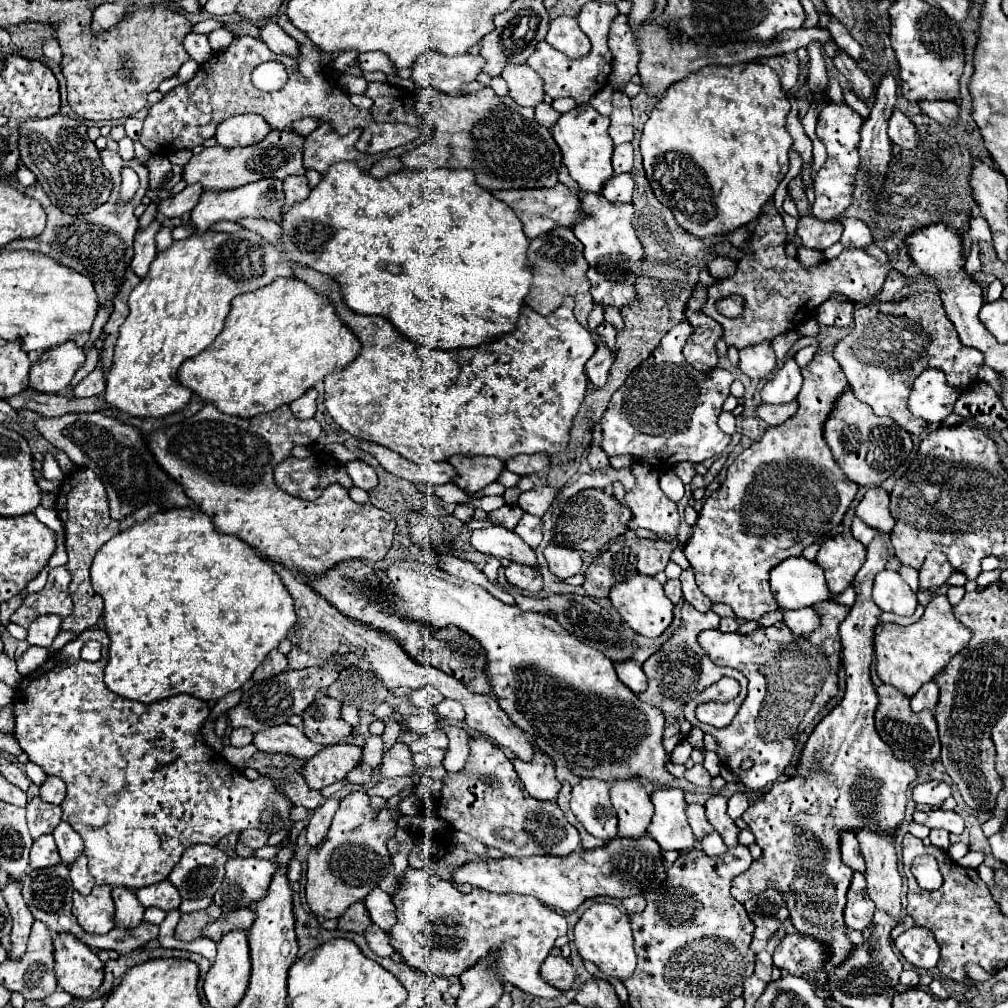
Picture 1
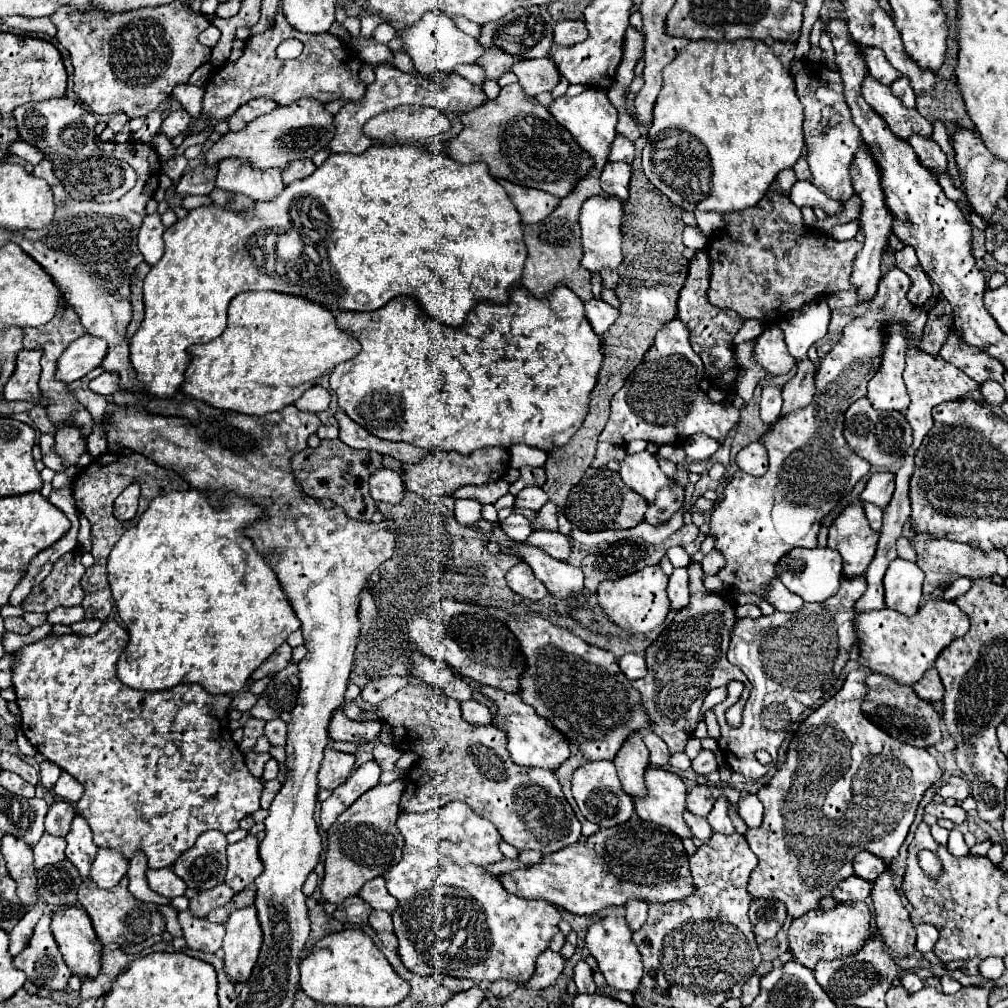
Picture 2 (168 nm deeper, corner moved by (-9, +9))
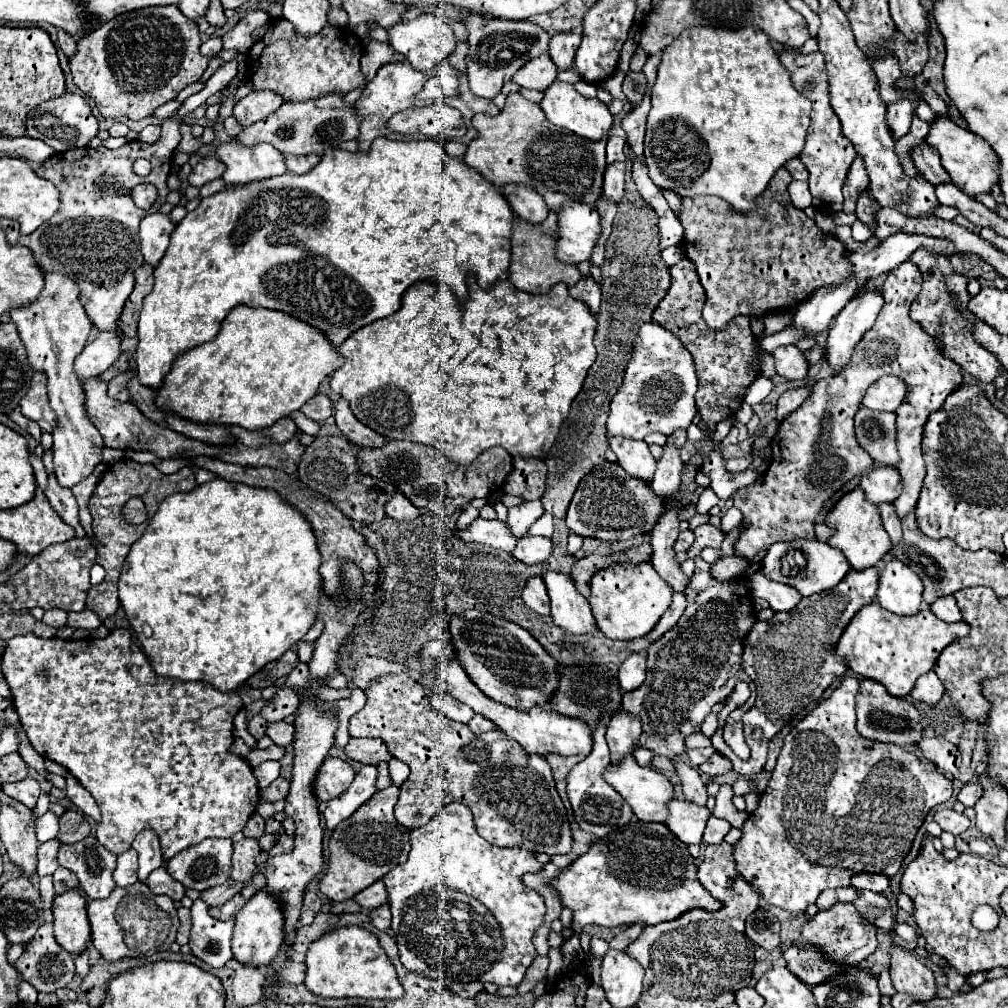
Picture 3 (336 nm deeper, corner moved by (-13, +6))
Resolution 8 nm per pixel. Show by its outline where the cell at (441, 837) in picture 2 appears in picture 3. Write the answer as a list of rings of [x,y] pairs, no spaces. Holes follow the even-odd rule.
[[[450,803],[450,805],[442,807],[424,827],[410,831],[410,843],[412,843],[412,849],[408,855],[408,861],[398,865],[394,871],[390,871],[382,879],[386,885],[386,891],[388,891],[388,905],[392,911],[392,931],[394,931],[396,943],[398,943],[400,963],[410,971],[418,971],[424,977],[434,977],[438,981],[460,981],[460,983],[464,983],[464,981],[482,981],[482,983],[490,981],[496,985],[518,985],[522,981],[526,969],[530,967],[530,963],[536,957],[532,937],[534,937],[536,929],[542,925],[544,913],[546,913],[544,899],[540,897],[540,893],[536,893],[534,889],[528,889],[522,883],[522,875],[530,873],[530,869],[542,869],[542,863],[538,863],[536,853],[522,849],[522,847],[494,847],[494,845],[490,845],[488,841],[478,837],[474,823],[472,823],[472,817],[470,817],[470,811],[460,803]]]

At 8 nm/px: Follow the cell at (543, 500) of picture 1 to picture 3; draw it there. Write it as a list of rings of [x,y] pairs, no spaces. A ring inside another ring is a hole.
[[[528,501],[520,507],[510,507],[508,509],[508,517],[506,517],[506,525],[510,529],[510,533],[514,537],[524,537],[530,529],[530,525],[544,513],[540,501]]]

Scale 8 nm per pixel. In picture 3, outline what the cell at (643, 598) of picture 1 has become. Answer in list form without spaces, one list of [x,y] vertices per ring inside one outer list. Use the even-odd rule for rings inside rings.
[[[620,561],[616,565],[608,565],[596,571],[590,579],[590,597],[588,603],[592,607],[592,615],[596,619],[598,629],[610,639],[636,639],[644,637],[654,629],[658,619],[670,607],[672,589],[658,577],[650,561],[642,561],[632,565],[630,561]]]

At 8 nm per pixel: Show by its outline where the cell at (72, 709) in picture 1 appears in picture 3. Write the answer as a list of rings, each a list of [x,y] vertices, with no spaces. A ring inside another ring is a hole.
[[[114,629],[108,637],[104,639],[72,639],[72,641],[62,641],[58,637],[52,639],[38,639],[34,633],[26,635],[16,635],[4,643],[4,655],[2,655],[2,673],[4,679],[12,691],[12,707],[16,709],[20,723],[32,743],[32,747],[46,759],[56,761],[58,765],[66,767],[80,783],[84,789],[92,793],[96,799],[100,811],[102,811],[102,823],[96,827],[96,837],[98,841],[110,849],[110,853],[120,855],[130,849],[136,833],[142,829],[152,829],[160,837],[162,853],[166,859],[172,859],[176,853],[188,849],[190,845],[196,845],[208,837],[232,837],[234,833],[242,831],[244,825],[248,823],[250,815],[258,807],[258,797],[256,797],[256,777],[252,773],[252,767],[238,755],[230,751],[230,745],[234,741],[234,717],[236,713],[244,707],[240,695],[236,691],[232,693],[222,693],[210,683],[204,681],[174,681],[168,677],[158,677],[146,659],[146,655],[140,651],[140,647],[132,641],[130,633],[126,629]]]

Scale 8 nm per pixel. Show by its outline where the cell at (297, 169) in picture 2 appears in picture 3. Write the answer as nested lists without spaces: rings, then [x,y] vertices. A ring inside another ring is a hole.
[[[286,155],[286,165],[288,165],[288,171],[294,171],[294,173],[306,173],[310,167],[314,167],[314,163],[306,155],[302,157]]]

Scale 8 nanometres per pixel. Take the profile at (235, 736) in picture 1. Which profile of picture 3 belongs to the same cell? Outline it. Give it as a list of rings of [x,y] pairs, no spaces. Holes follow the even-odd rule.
[[[254,715],[254,717],[248,721],[248,731],[250,731],[250,735],[252,735],[254,739],[264,737],[266,727],[268,727],[268,721],[266,721],[266,719],[262,719],[260,715]]]

